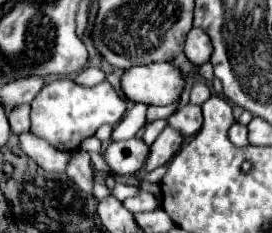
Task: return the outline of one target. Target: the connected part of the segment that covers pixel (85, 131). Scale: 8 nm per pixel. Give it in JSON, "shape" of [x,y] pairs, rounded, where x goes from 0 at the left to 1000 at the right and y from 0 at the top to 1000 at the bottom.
{"shape":[[[213,335],[158,373],[118,438],[118,549],[110,567],[140,592],[176,601],[213,644],[287,644],[294,609],[338,584],[375,532],[426,532],[463,481],[463,429],[397,361],[368,352],[316,373],[279,361],[265,335]]]}

